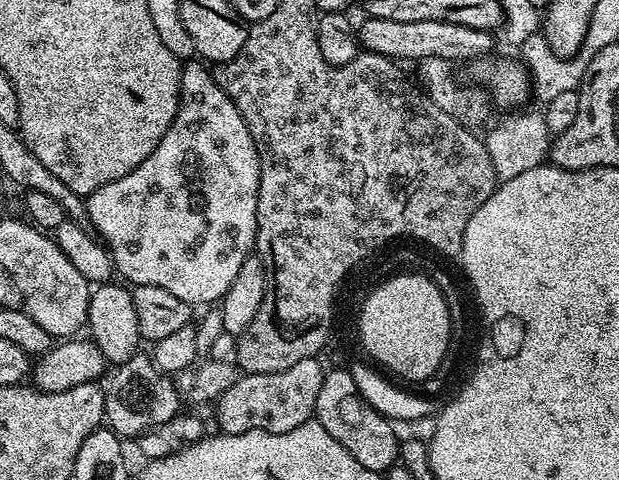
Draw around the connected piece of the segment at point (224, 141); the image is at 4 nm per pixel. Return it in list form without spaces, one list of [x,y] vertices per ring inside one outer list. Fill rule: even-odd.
[[[199,62],[188,63],[180,71],[179,109],[175,111],[175,117],[169,126],[169,130],[165,130],[165,134],[153,150],[153,154],[149,154],[149,158],[145,158],[145,162],[141,162],[141,166],[137,166],[129,174],[125,174],[125,178],[117,178],[113,182],[100,186],[98,190],[86,197],[86,202],[87,213],[93,222],[98,239],[111,253],[114,271],[118,275],[120,272],[124,276],[124,278],[122,277],[124,281],[131,280],[127,282],[132,285],[161,286],[161,290],[169,290],[169,294],[177,294],[177,298],[181,298],[181,302],[192,306],[198,306],[198,304],[211,306],[222,301],[224,294],[229,290],[229,286],[233,286],[233,278],[237,278],[237,270],[241,270],[241,262],[245,262],[245,258],[252,255],[255,248],[257,206],[259,205],[259,151],[255,148],[255,139],[249,134],[237,106],[228,98],[223,85],[219,83],[213,72],[211,76],[209,69],[202,68],[202,66],[207,66],[202,63],[199,63],[200,65],[195,63]]]

